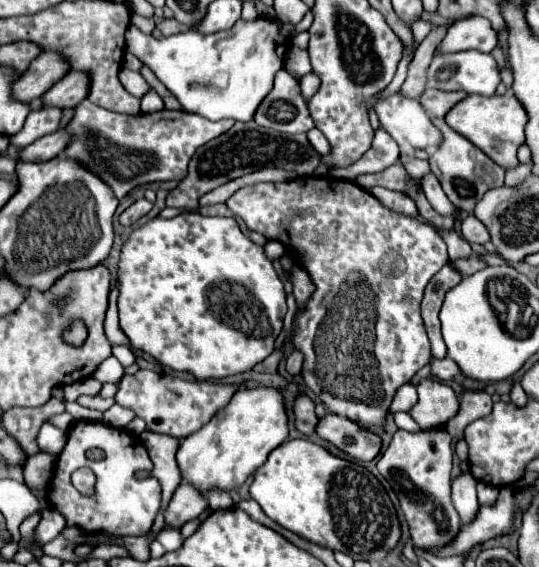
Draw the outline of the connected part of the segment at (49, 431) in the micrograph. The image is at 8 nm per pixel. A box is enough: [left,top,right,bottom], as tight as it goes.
[38,423,66,455]

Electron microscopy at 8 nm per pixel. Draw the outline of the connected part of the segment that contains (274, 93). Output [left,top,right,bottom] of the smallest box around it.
[254,69,314,133]

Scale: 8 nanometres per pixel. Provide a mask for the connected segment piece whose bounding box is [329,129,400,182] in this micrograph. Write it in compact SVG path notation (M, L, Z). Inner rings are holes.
M378 129L374 135L374 141L372 141L372 147L358 161L345 168L330 170L329 176L333 179L353 182L362 173L384 171L386 167L390 167L398 161L398 155L400 155L400 149L394 143L394 139L390 139L390 135L386 131Z

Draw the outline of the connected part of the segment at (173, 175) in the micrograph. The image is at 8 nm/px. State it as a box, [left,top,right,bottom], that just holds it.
[64,99,232,199]

